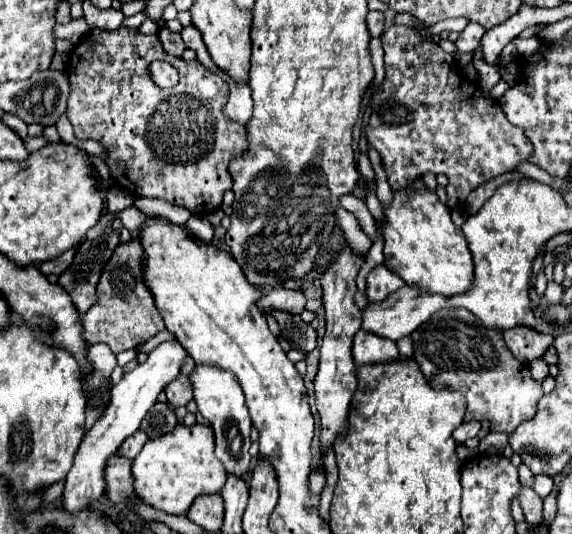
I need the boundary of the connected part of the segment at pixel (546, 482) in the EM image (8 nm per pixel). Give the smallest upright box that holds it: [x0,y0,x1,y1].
[533,475,553,497]

